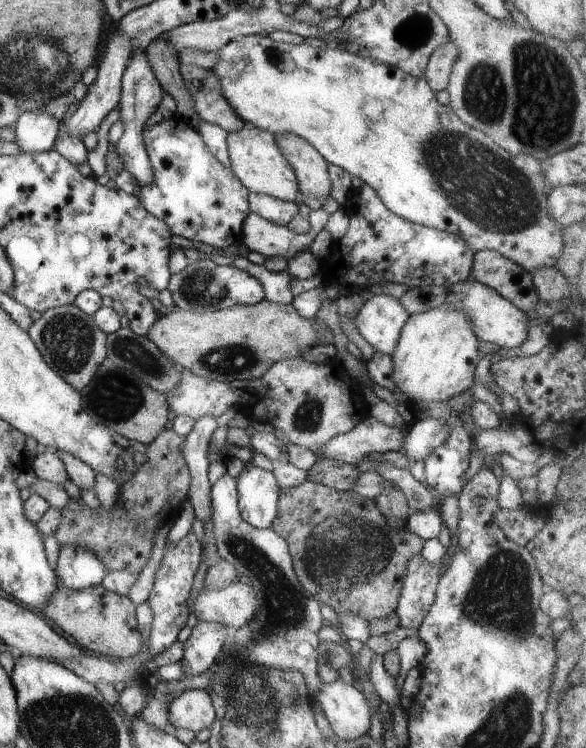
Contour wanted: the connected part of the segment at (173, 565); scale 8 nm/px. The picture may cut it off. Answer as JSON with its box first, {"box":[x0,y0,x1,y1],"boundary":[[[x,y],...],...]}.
{"box":[147,531,202,659],"boundary":[[[193,531],[188,532],[188,534],[184,536],[184,538],[180,538],[180,540],[178,540],[178,542],[174,542],[172,546],[168,546],[168,542],[166,542],[166,546],[164,547],[164,552],[163,552],[163,558],[160,561],[159,568],[154,578],[153,588],[150,592],[149,598],[147,599],[148,604],[150,604],[150,608],[152,608],[152,618],[153,618],[152,626],[150,626],[150,638],[148,638],[148,644],[150,644],[150,654],[152,654],[152,659],[154,659],[155,656],[158,656],[158,654],[162,654],[162,652],[166,652],[166,650],[168,650],[168,648],[170,648],[170,646],[172,646],[172,644],[174,644],[174,642],[177,641],[178,632],[180,632],[180,630],[182,630],[182,628],[185,627],[186,621],[188,620],[188,616],[190,616],[191,614],[190,610],[188,610],[188,604],[186,604],[186,600],[188,600],[187,594],[192,588],[192,584],[194,584],[194,576],[196,576],[196,571],[198,570],[198,566],[200,566],[200,562],[202,561],[201,550],[202,548],[200,546],[200,542],[198,542],[198,538]]]}

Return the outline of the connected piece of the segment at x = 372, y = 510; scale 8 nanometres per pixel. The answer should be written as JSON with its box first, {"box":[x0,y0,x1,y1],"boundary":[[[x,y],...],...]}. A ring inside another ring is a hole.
{"box":[268,481,425,621],"boundary":[[[306,481],[304,484],[295,487],[280,487],[278,514],[276,514],[276,518],[272,520],[272,524],[270,524],[268,528],[274,530],[276,534],[282,536],[282,538],[286,540],[290,554],[292,555],[296,578],[298,578],[302,588],[304,588],[310,596],[315,597],[319,603],[322,602],[322,604],[331,606],[338,614],[352,612],[352,614],[358,614],[358,616],[362,616],[364,620],[368,621],[373,620],[374,618],[382,620],[382,618],[388,618],[388,616],[392,616],[392,614],[396,612],[404,576],[406,576],[408,568],[408,560],[410,560],[412,556],[420,554],[425,543],[423,538],[420,538],[416,534],[412,534],[408,529],[404,530],[404,532],[396,532],[384,516],[382,516],[382,513],[378,510],[378,506],[376,506],[376,502],[374,502],[372,498],[362,498],[362,496],[358,496],[356,492],[352,491],[337,491],[336,489],[312,481]]]}

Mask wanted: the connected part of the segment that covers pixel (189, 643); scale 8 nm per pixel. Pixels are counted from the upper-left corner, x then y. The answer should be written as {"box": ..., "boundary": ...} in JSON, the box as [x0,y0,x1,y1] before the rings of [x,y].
{"box":[180,622,227,678],"boundary":[[[200,622],[192,628],[189,638],[183,642],[184,654],[180,664],[186,670],[187,678],[196,678],[212,667],[221,656],[227,626],[213,622]]]}

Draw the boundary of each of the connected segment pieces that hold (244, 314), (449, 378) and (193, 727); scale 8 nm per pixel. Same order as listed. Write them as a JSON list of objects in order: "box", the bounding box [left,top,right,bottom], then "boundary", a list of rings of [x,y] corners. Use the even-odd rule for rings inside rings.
[{"box":[148,298,318,384],"boundary":[[[265,298],[254,305],[236,305],[215,310],[214,312],[195,313],[190,310],[174,310],[166,315],[159,315],[158,320],[148,330],[148,338],[168,357],[174,364],[194,372],[194,374],[227,384],[241,384],[249,380],[260,378],[275,363],[285,358],[300,358],[318,346],[318,319],[304,318],[296,312],[291,304],[274,304]]]},{"box":[392,306,480,404],"boundary":[[[446,306],[410,315],[406,324],[402,327],[396,350],[392,352],[392,382],[398,386],[398,390],[409,396],[404,398],[408,404],[415,402],[442,402],[468,390],[474,382],[474,370],[480,362],[480,340],[470,324],[470,318],[464,312],[448,310]]]},{"box":[168,689,216,732],"boundary":[[[184,689],[182,693],[177,693],[175,699],[168,706],[168,720],[174,728],[186,728],[192,732],[200,732],[204,728],[212,727],[216,718],[216,708],[212,704],[212,696],[206,689]]]}]

